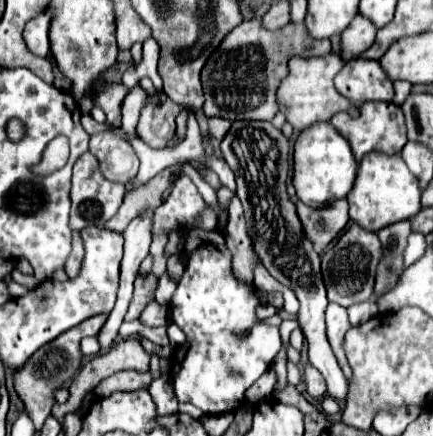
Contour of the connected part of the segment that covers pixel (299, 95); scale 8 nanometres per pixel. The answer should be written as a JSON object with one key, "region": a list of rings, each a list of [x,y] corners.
{"region":[[[337,53],[325,57],[311,57],[311,59],[293,57],[289,61],[289,73],[277,89],[277,103],[295,131],[303,131],[317,121],[329,121],[335,113],[347,111],[351,107],[351,101],[339,95],[333,85],[333,79],[341,71],[341,67],[343,61],[339,59]]]}

